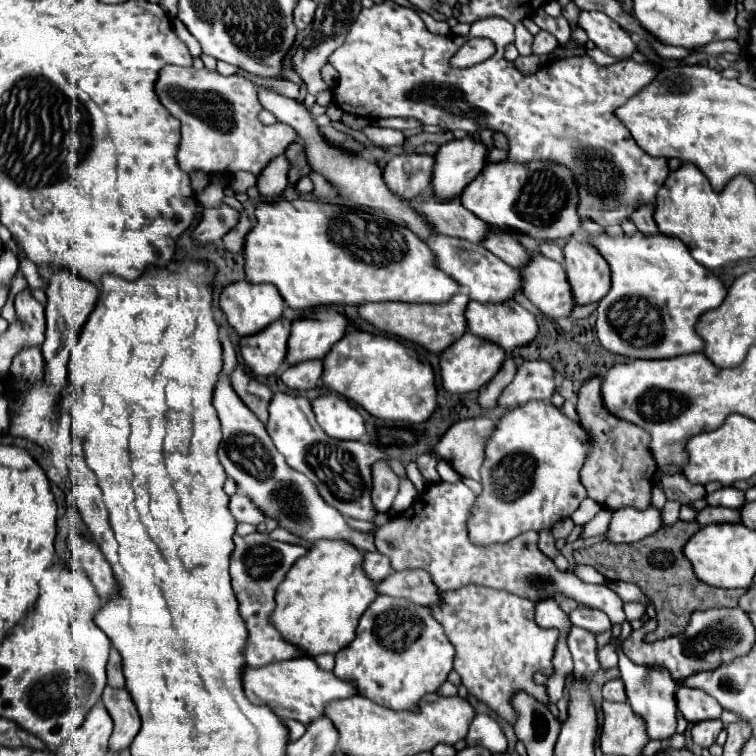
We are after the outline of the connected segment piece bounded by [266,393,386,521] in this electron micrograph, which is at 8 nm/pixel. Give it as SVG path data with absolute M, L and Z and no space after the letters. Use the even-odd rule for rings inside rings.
M277 393L269 405L266 431L270 433L276 449L286 457L286 463L296 471L302 471L312 479L322 499L336 507L344 517L366 519L366 493L372 491L370 467L386 453L372 443L362 441L340 441L328 437L316 423L310 401L288 393Z

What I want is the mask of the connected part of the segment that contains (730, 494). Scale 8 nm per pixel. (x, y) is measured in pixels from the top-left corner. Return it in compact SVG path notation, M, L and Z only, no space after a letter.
M722 487L714 493L708 493L706 501L708 501L708 505L722 505L722 507L738 509L746 503L746 495L744 495L744 491L740 491L736 487Z

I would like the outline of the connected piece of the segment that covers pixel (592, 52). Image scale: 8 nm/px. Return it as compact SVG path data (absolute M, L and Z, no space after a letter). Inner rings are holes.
M598 48L587 49L587 54L590 55L590 57L594 59L594 62L600 66L608 66L621 61L621 59L616 59Z

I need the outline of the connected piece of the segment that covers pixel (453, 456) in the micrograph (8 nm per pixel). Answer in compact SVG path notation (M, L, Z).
M474 417L456 421L434 451L448 461L462 477L480 481L480 467L484 463L484 445L494 433L496 423L490 417Z

